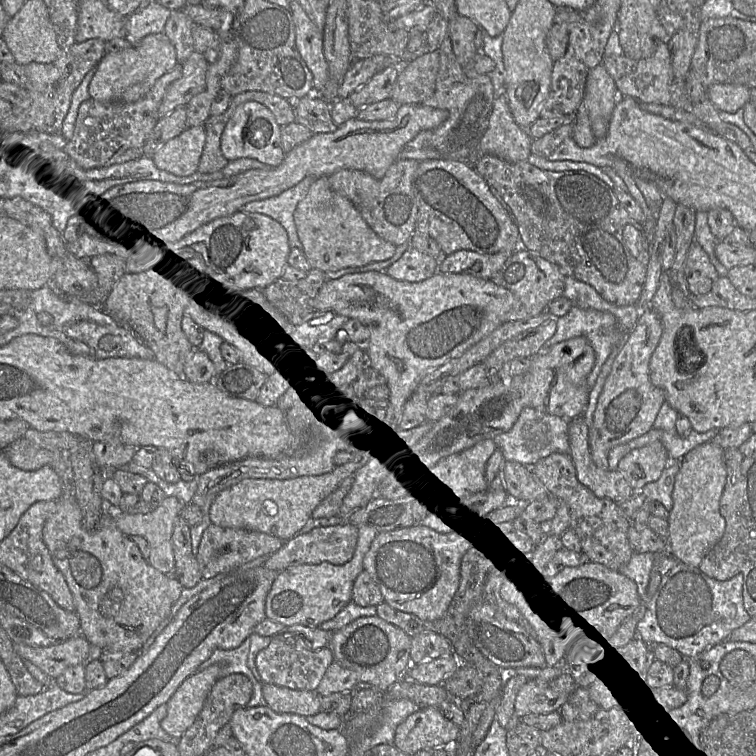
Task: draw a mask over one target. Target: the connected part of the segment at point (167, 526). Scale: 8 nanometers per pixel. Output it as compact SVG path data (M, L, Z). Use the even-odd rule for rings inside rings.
M166 496L156 509L146 514L127 514L113 509L113 519L119 530L127 535L140 535L149 544L148 563L163 574L173 575L175 570L175 555L172 546L172 534L175 521L181 516L185 504L175 496Z

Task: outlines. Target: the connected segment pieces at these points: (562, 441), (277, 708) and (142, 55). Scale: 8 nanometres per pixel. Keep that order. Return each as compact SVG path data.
M524 408L513 427L492 439L504 457L504 461L514 461L526 467L532 466L538 460L559 452L568 454L568 420L550 415L534 408Z
M263 684L263 695L276 713L293 713L304 717L321 711L321 697L316 691L294 690L273 684Z
M150 34L130 48L103 56L89 84L90 99L100 102L135 102L151 89L156 80L177 65L176 50L166 34Z

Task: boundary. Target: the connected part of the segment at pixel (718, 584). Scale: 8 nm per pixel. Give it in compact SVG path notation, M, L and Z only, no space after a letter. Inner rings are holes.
M634 552L630 561L619 569L621 574L635 582L641 602L646 604L636 633L647 645L665 644L676 649L683 658L694 658L707 648L726 641L733 630L752 618L744 606L742 573L719 581L707 576L699 567L683 563L671 554L663 554L659 560L661 582L654 595L649 596L648 585L654 558L652 552Z

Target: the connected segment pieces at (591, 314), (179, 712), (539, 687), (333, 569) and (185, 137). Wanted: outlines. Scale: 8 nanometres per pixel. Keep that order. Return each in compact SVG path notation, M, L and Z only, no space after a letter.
M573 306L567 314L556 318L556 323L555 333L545 342L542 350L571 338L585 337L595 352L595 364L586 379L587 386L591 389L612 351L625 344L623 341L620 343L621 333L617 319L609 312Z
M210 665L188 677L166 703L167 715L160 725L179 739L195 722L213 687L220 679L220 666Z
M531 679L520 689L515 701L515 711L520 719L528 714L560 711L569 697L569 694L551 689L548 682Z
M358 525L358 543L353 558L345 564L329 562L303 564L282 570L276 576L266 598L266 618L284 626L295 624L318 627L334 618L352 601L353 585L364 570L363 560L378 532L368 525Z
M203 126L187 127L164 143L151 158L160 170L176 176L190 176L197 172L205 141Z

